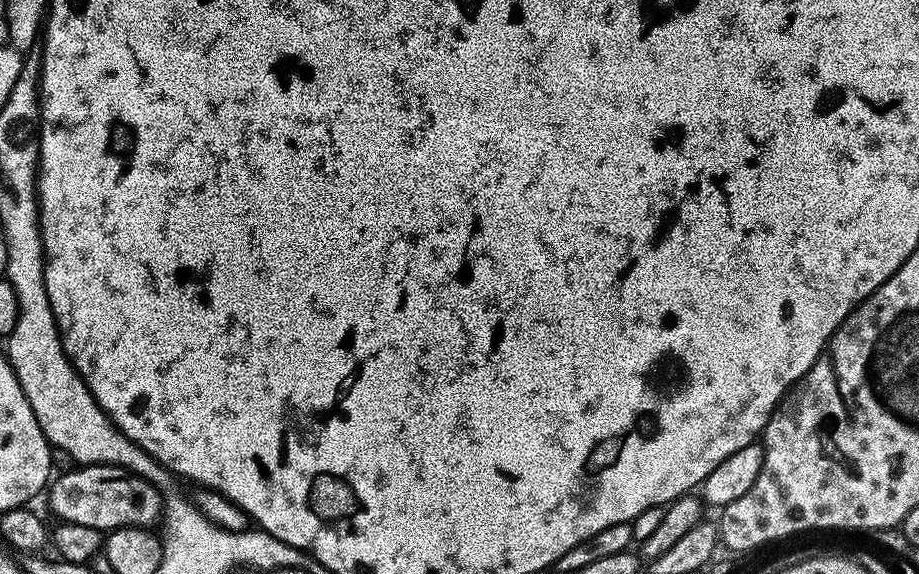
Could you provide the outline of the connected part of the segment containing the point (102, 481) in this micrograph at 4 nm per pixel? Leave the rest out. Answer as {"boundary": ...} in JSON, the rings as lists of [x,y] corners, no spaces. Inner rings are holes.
{"boundary":[[[104,466],[103,468],[83,468],[72,471],[76,472],[62,477],[60,481],[57,479],[47,493],[48,500],[52,503],[53,514],[61,516],[59,519],[63,523],[81,524],[87,528],[99,529],[102,524],[112,522],[112,518],[118,518],[118,512],[122,520],[122,510],[126,508],[122,508],[120,500],[134,500],[132,488],[136,488],[137,493],[146,491],[144,518],[157,521],[163,513],[164,498],[161,491],[142,478],[131,476],[125,469]]]}

